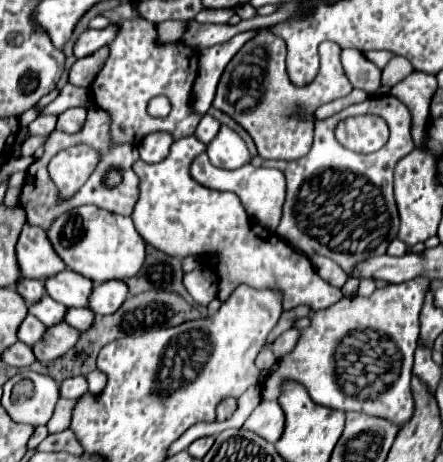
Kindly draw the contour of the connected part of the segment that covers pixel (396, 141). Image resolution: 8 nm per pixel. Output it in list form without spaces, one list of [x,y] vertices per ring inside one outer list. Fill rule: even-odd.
[[[383,94],[369,96],[365,102],[347,106],[325,120],[315,120],[315,138],[307,156],[293,162],[253,158],[251,164],[277,168],[287,178],[287,198],[283,204],[281,222],[277,226],[277,236],[285,242],[289,240],[299,254],[305,254],[307,258],[313,254],[327,256],[335,260],[347,274],[353,274],[361,260],[369,256],[383,256],[389,242],[397,238],[399,210],[393,194],[393,168],[399,158],[411,152],[411,148],[411,112],[395,96]],[[355,114],[377,114],[385,118],[391,136],[383,150],[377,150],[375,154],[357,154],[349,152],[335,140],[335,124]],[[379,210],[383,210],[381,216],[385,216],[385,222],[381,228],[379,222],[377,226],[369,226],[369,220],[373,220]]]

